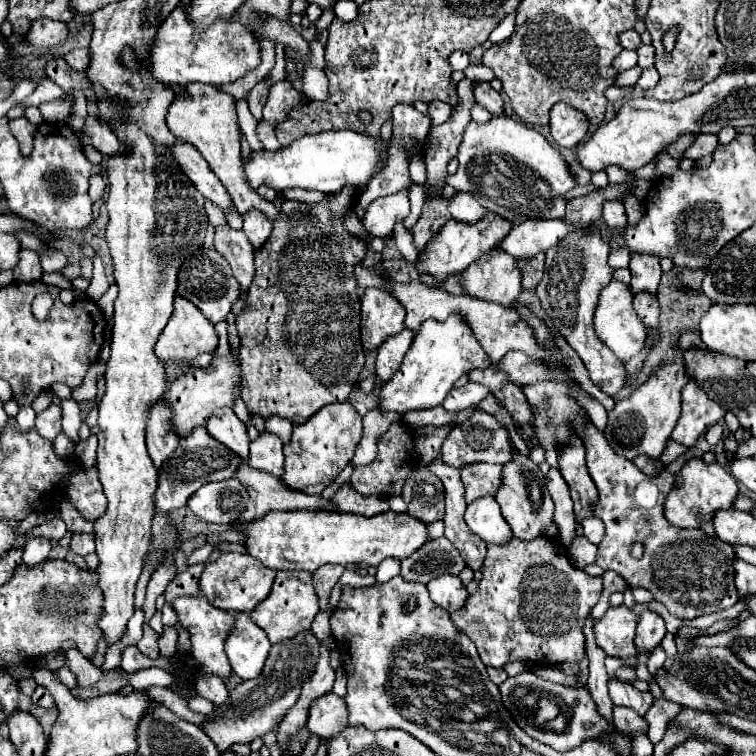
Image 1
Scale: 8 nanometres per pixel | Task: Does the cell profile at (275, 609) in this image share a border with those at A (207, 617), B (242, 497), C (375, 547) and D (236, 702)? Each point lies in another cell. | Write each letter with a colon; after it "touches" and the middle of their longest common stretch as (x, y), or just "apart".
A: apart
B: apart
C: touches (295, 570)
D: touches (291, 637)

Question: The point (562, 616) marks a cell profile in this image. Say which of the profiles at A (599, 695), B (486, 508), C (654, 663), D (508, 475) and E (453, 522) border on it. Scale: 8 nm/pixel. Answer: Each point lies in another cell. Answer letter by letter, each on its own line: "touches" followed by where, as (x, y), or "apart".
A: touches (585, 636)
B: touches (500, 546)
C: apart
D: touches (528, 541)
E: touches (484, 557)

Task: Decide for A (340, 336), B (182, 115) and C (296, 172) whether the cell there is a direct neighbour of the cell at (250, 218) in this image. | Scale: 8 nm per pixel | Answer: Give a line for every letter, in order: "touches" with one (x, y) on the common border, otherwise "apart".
A: touches (268, 237)
B: touches (259, 211)
C: apart

